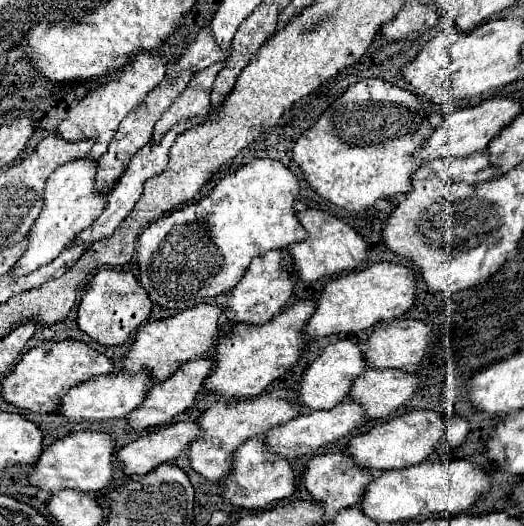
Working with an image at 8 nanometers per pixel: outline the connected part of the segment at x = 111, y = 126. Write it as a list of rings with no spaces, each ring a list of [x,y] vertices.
[[[139,52],[131,58],[131,62],[121,70],[121,74],[117,78],[109,78],[103,84],[99,84],[93,92],[89,92],[81,102],[77,102],[65,116],[65,120],[59,124],[59,128],[55,130],[57,136],[61,136],[63,140],[69,142],[81,142],[81,140],[93,140],[93,148],[87,154],[89,160],[99,160],[107,148],[109,142],[113,138],[113,134],[117,132],[121,120],[137,110],[143,102],[145,96],[157,88],[157,84],[161,84],[161,80],[165,78],[165,62],[159,56],[151,56],[147,52]]]

